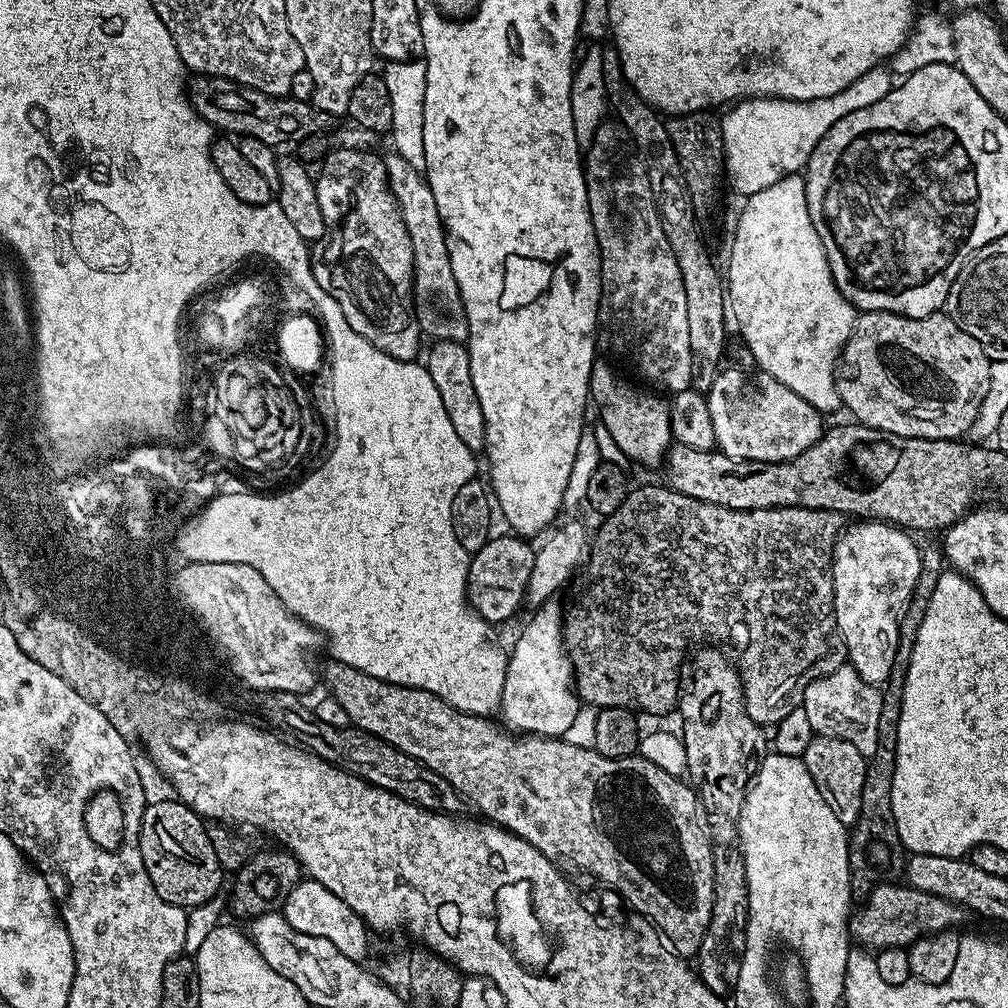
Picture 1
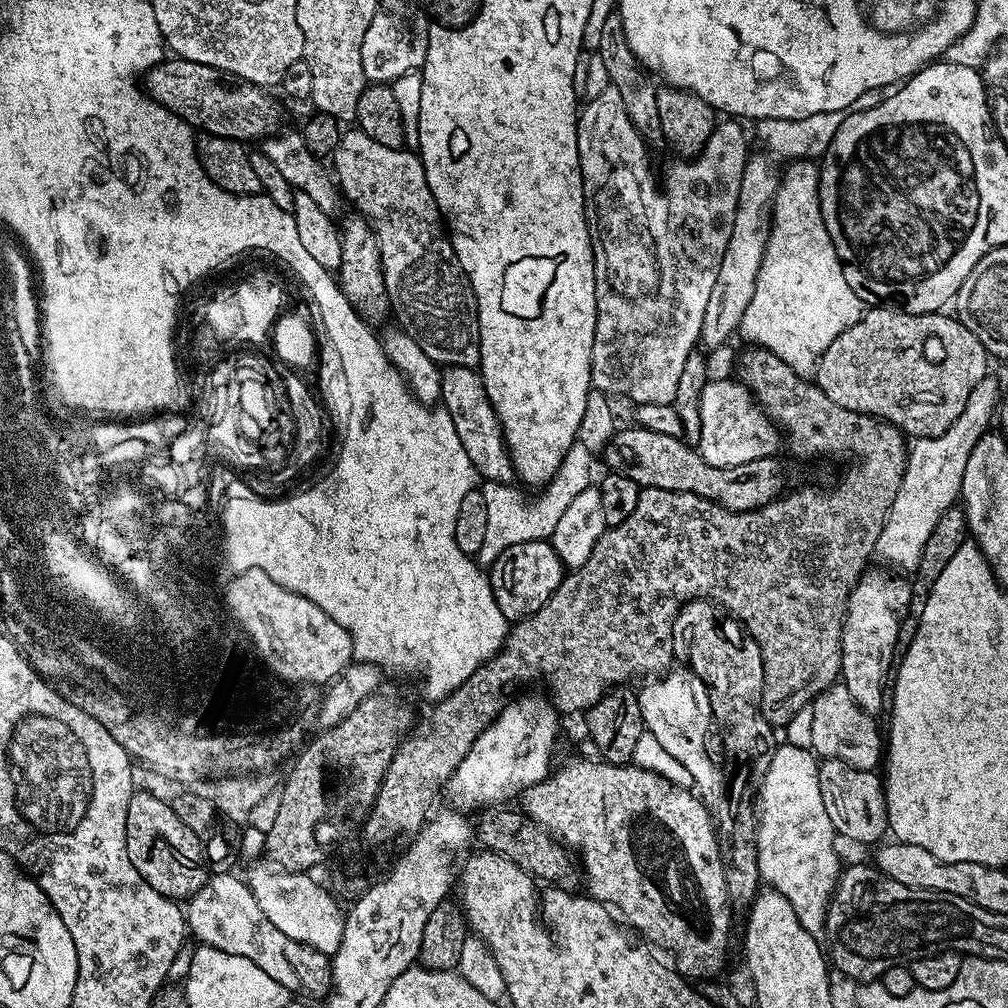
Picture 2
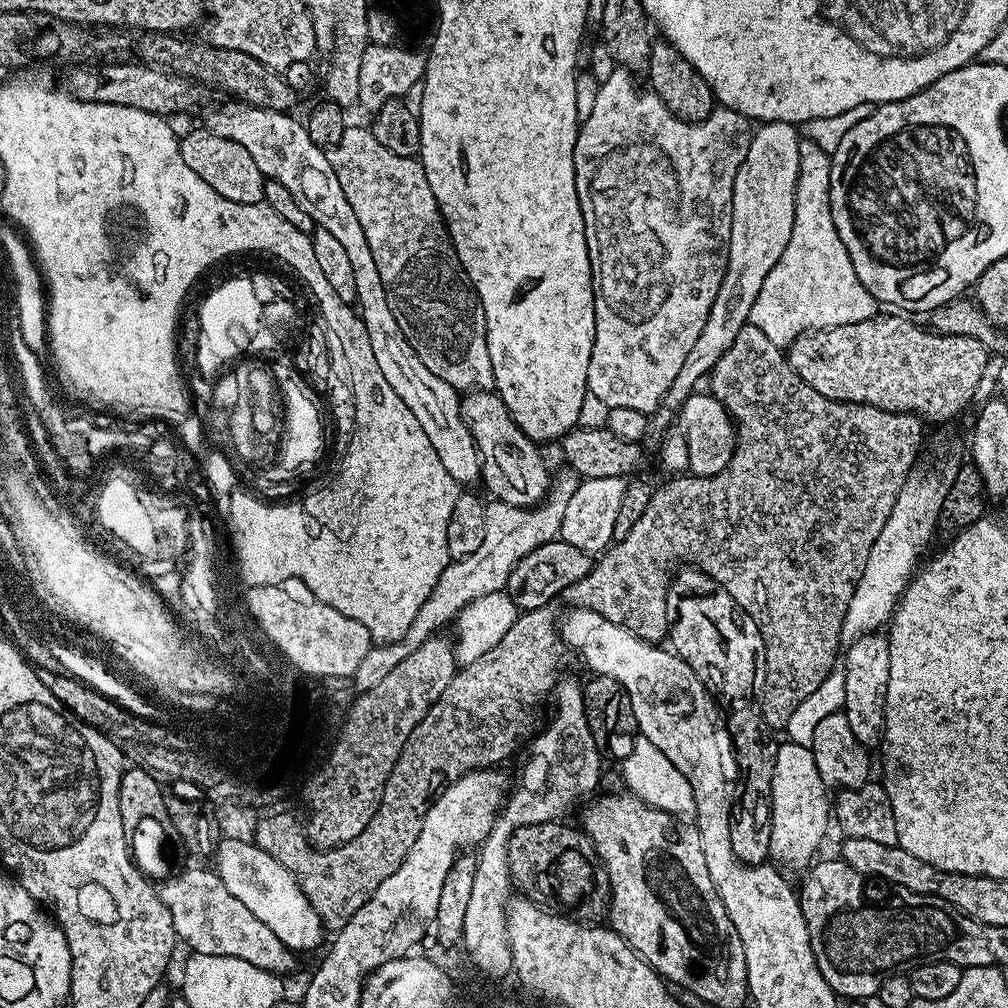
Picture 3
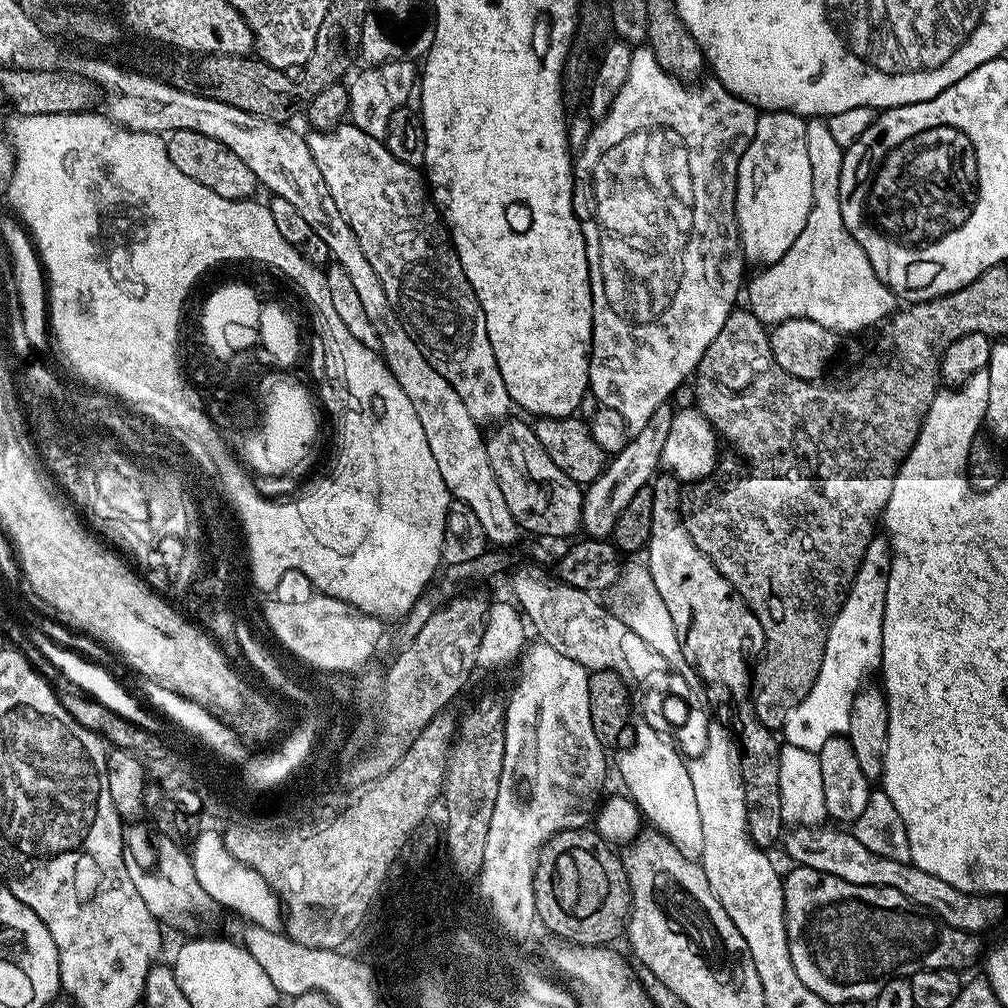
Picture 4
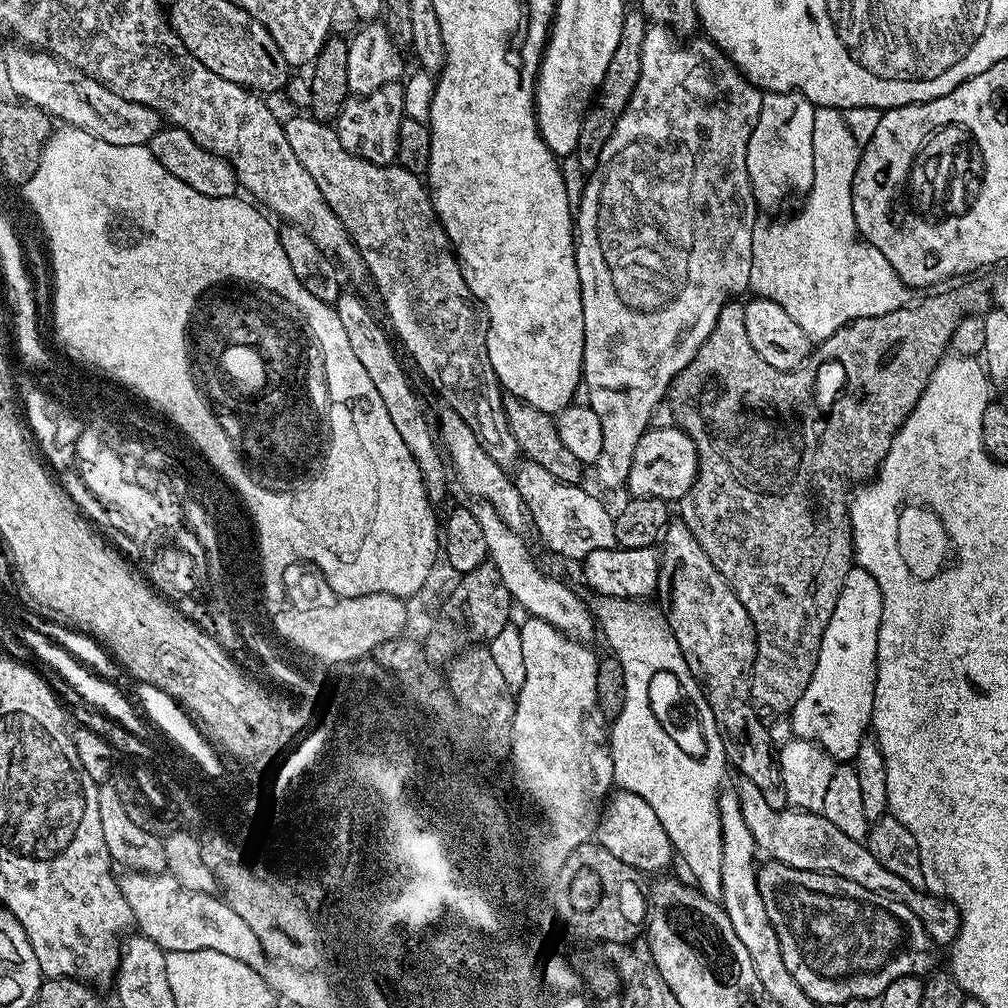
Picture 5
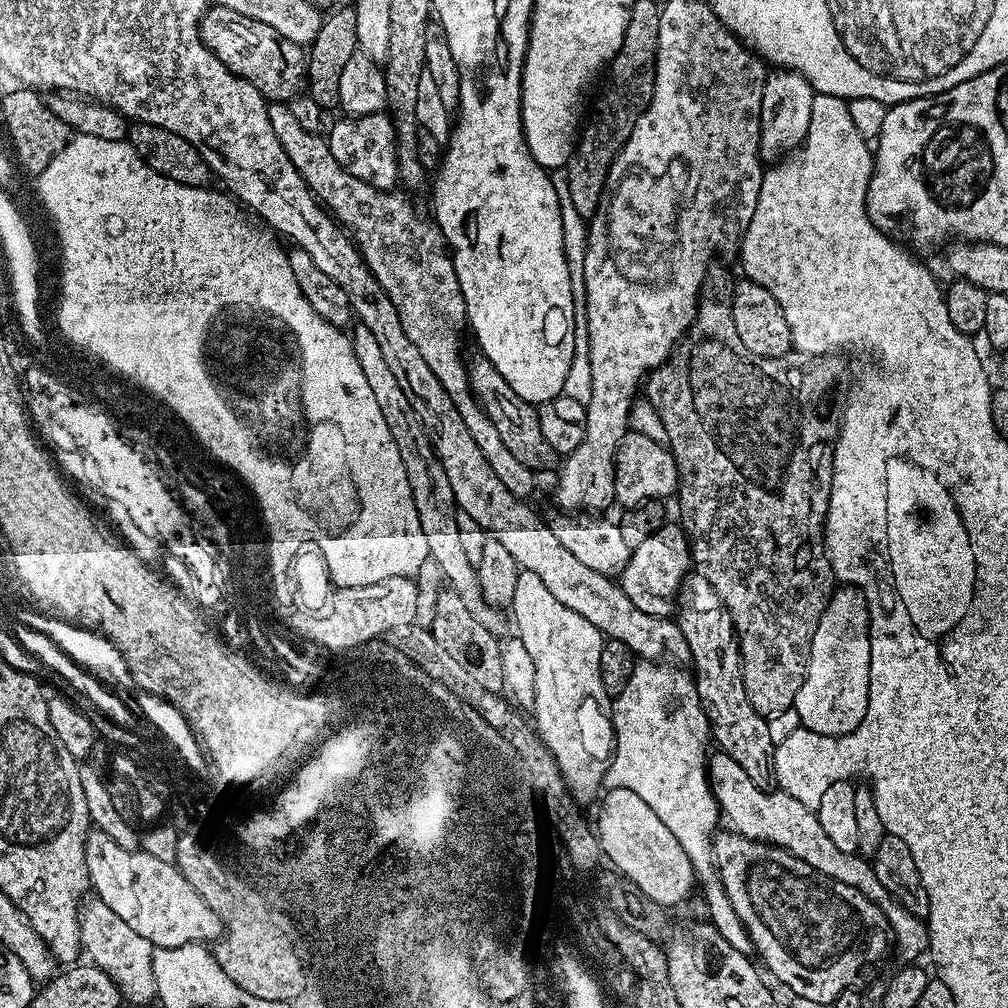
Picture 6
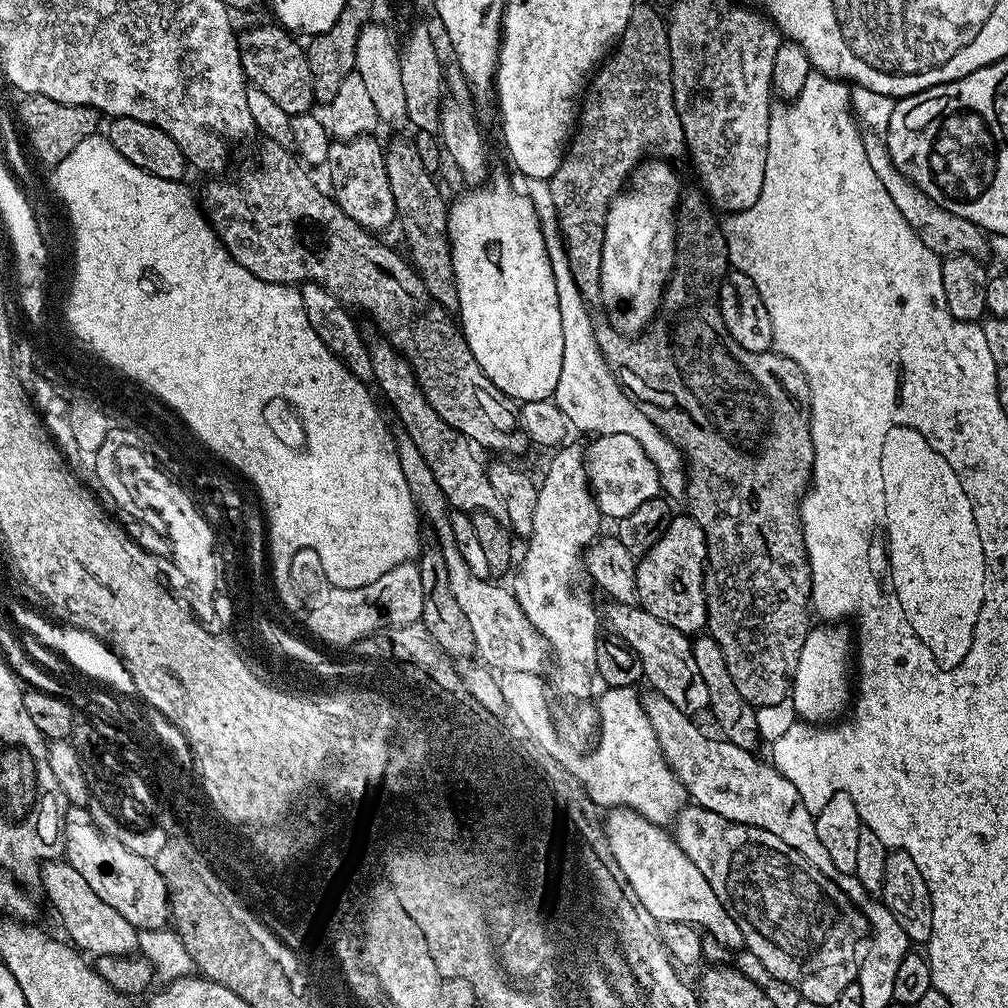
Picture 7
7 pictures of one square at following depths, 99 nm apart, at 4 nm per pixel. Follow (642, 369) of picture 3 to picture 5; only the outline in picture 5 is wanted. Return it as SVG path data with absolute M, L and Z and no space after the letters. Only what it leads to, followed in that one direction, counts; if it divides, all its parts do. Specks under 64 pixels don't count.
M649 23L646 30L646 38L642 38L642 72L638 74L638 82L634 86L634 94L630 98L630 102L624 108L624 112L618 118L618 122L614 126L614 130L610 134L610 138L600 148L600 153L596 159L596 165L587 173L584 181L584 192L580 198L578 211L574 216L574 231L576 234L576 265L578 266L578 278L580 279L580 289L582 290L582 314L584 315L584 374L582 377L583 387L588 387L588 398L586 404L591 407L596 414L602 426L602 450L599 458L594 463L596 476L600 479L600 484L604 488L621 488L623 489L628 482L630 474L630 462L634 458L634 446L638 446L638 438L642 438L642 434L647 432L652 422L652 412L660 404L665 403L669 388L676 382L676 375L682 370L686 370L686 366L694 358L694 354L698 354L698 350L702 346L702 342L706 340L714 330L714 326L718 322L718 314L722 310L724 304L729 303L739 292L748 292L752 279L750 278L750 262L752 261L752 229L757 223L756 212L758 213L758 205L755 196L752 193L750 178L747 176L746 170L746 152L750 141L750 134L754 131L755 123L758 122L759 111L762 110L763 95L761 89L755 88L750 81L740 73L734 66L734 62L726 55L717 44L712 43L707 38L699 38L693 44L679 44L677 33L671 32L662 24Z

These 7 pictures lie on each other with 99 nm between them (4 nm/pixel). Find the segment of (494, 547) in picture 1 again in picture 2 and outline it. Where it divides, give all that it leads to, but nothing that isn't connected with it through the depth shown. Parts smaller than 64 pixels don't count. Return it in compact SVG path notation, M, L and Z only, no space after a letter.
M547 539L519 542L502 551L498 559L490 565L494 602L498 602L498 610L502 610L502 614L510 622L525 620L527 616L542 610L544 603L564 581L565 575L566 567Z

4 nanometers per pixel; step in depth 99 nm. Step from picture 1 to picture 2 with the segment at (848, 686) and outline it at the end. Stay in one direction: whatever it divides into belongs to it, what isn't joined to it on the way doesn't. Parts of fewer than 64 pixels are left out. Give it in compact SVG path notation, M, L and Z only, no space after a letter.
M837 682L824 689L813 699L811 705L812 721L810 722L811 751L817 757L830 760L841 760L858 770L873 771L882 760L882 732L876 729L871 715L854 702L850 690L842 682Z

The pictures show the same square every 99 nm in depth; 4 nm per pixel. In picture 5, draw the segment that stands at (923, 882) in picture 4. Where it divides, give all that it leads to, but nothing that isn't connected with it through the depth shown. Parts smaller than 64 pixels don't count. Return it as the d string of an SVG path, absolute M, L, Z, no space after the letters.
M741 779L739 783L742 818L746 818L746 826L750 826L757 849L767 859L777 860L798 870L846 878L850 882L858 882L858 886L866 886L866 890L885 893L894 900L902 901L924 923L924 929L937 945L947 945L956 939L960 930L960 911L951 900L912 888L896 874L890 874L890 870L883 868L878 858L870 854L867 843L846 838L846 834L842 834L842 830L838 830L838 826L834 826L834 822L821 813L771 808L754 782Z

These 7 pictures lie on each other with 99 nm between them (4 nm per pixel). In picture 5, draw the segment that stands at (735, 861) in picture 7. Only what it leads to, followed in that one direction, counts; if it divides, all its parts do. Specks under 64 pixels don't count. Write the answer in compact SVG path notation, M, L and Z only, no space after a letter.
M765 859L757 867L756 885L762 894L766 914L778 934L778 946L782 954L782 962L786 964L786 970L790 970L790 978L794 978L794 982L798 982L798 986L802 986L805 994L818 1006L823 1006L826 1003L838 1003L842 1006L850 998L866 998L875 1001L882 994L882 990L886 990L886 986L890 986L890 982L894 982L894 978L902 978L903 976L923 977L937 967L936 951L938 948L932 937L928 935L927 930L924 929L924 923L902 901L894 900L885 893L866 890L866 886L858 886L858 882L850 882L846 878L838 878L810 870L798 870L770 859Z

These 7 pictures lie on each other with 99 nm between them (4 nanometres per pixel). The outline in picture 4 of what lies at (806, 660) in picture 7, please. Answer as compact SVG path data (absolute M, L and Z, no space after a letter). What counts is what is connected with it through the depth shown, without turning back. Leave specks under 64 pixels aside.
M873 538L838 614L828 627L822 670L818 670L818 678L814 686L810 686L810 694L806 694L806 698L802 698L802 702L790 710L790 718L786 718L782 729L784 744L819 754L830 737L845 735L850 730L850 706L854 706L854 698L865 687L867 680L864 679L880 663L890 565L892 553L887 539Z

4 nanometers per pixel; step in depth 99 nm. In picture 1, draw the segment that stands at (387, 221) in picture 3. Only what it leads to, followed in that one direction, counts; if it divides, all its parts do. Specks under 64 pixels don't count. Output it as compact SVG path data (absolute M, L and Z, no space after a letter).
M395 154L383 157L384 168L388 171L388 187L400 207L400 217L410 234L410 246L414 254L412 263L412 299L416 323L420 325L425 337L437 340L468 339L466 310L454 270L450 270L448 239L444 233L444 223L438 214L438 205L434 203L434 194L427 179L412 169L406 161Z

